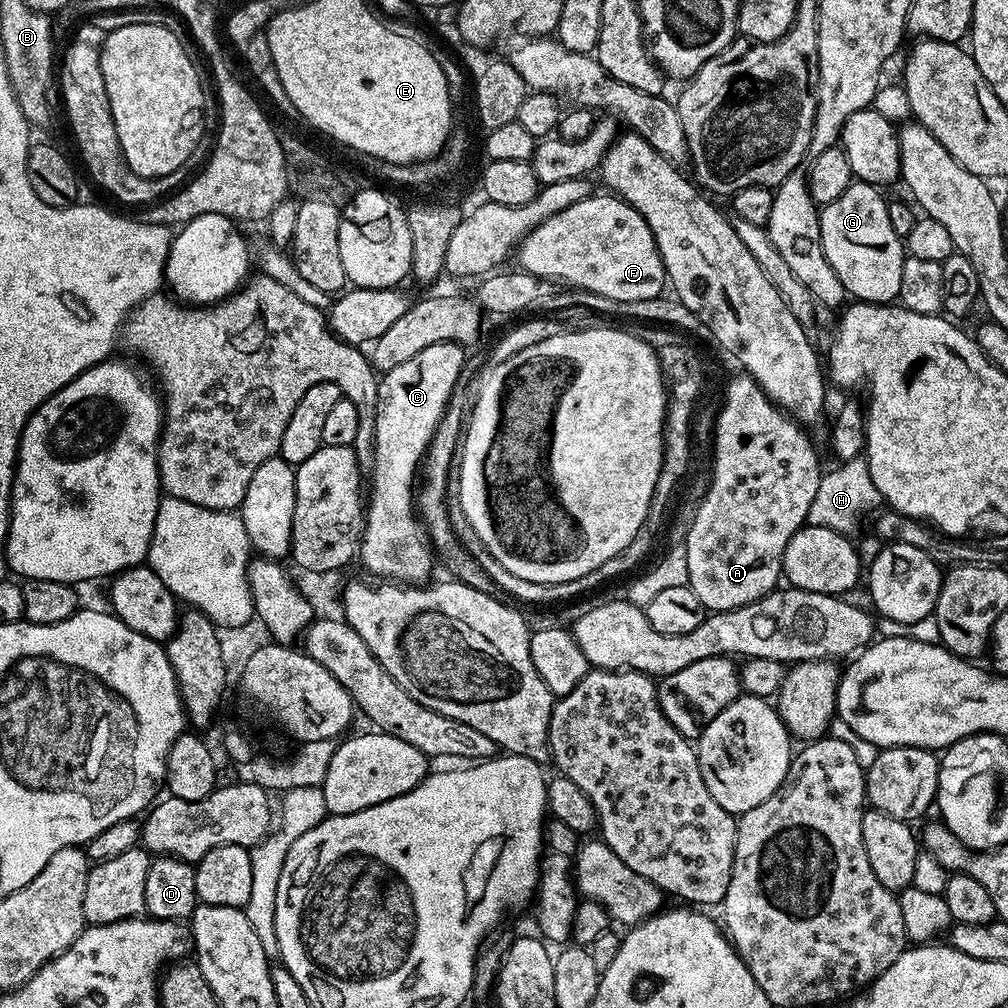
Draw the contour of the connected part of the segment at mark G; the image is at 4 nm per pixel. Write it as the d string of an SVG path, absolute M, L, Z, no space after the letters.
M854 182L844 191L842 198L834 198L834 202L820 208L820 233L826 262L834 266L834 274L838 274L849 297L869 304L886 304L899 297L902 266L906 255L905 241L898 234L894 234L894 226L890 226L888 200L880 192L883 191L875 184Z

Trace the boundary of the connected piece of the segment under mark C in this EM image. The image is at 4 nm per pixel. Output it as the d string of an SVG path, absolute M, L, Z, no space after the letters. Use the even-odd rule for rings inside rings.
M438 342L438 346L426 346L426 350L418 350L414 358L402 362L402 366L394 366L394 370L379 377L376 445L374 462L370 469L372 493L369 496L367 493L366 496L364 538L360 541L358 553L359 563L364 563L376 575L373 577L403 582L408 586L419 585L431 577L428 575L432 572L434 552L429 541L422 535L422 525L414 507L414 489L418 484L418 469L428 451L428 443L431 442L434 430L446 410L450 394L456 389L456 379L464 369L465 359L466 352L461 345L454 342Z

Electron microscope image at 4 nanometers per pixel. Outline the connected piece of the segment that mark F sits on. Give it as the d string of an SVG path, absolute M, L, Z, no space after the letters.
M593 194L546 218L520 243L519 267L549 282L565 280L576 290L602 294L618 302L642 302L666 288L664 263L650 226L615 194Z

